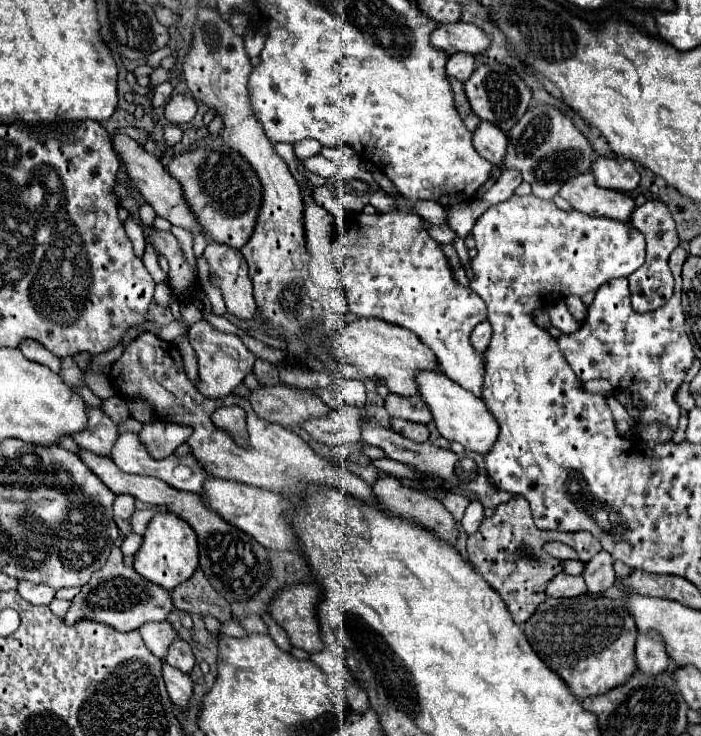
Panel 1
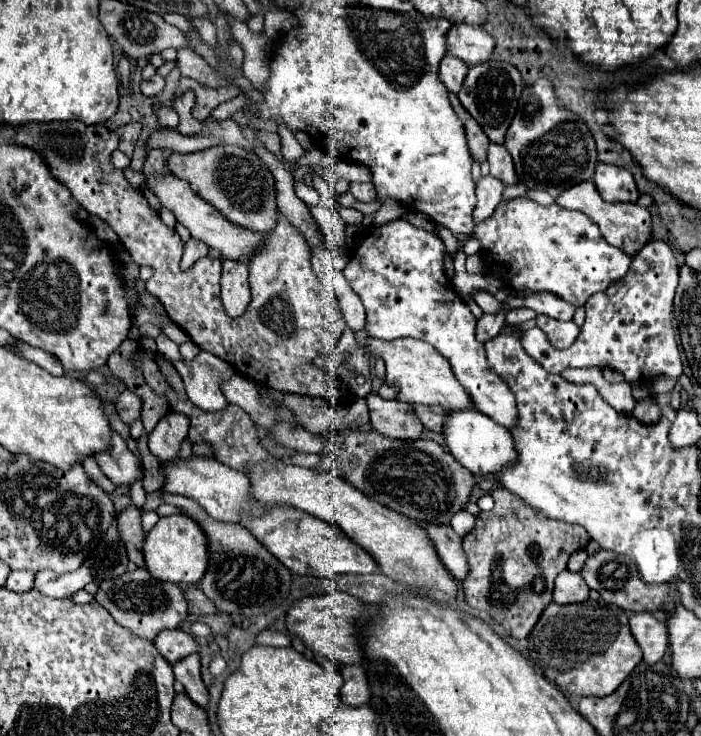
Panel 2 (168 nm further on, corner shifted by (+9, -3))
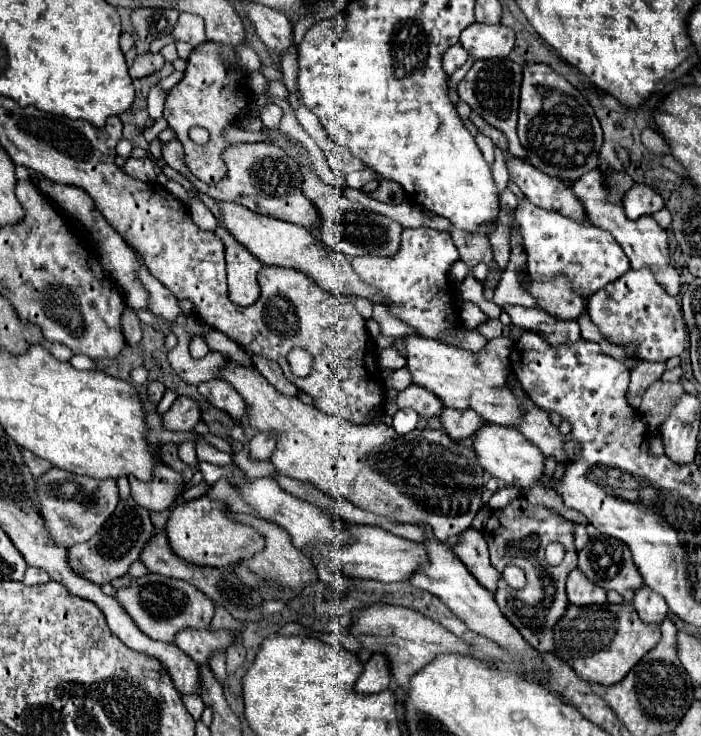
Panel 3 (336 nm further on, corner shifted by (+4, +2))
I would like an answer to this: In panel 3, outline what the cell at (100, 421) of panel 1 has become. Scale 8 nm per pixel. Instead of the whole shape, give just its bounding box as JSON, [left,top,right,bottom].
[129,460,183,510]

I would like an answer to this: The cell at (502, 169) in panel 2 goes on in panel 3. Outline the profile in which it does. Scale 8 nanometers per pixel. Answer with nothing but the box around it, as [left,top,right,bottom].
[505,156,585,220]

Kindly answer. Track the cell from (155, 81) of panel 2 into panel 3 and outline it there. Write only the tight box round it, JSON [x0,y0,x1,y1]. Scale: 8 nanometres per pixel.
[129,53,165,78]

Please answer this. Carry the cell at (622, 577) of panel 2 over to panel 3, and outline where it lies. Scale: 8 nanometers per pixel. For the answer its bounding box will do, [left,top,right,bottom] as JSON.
[579,534,643,604]

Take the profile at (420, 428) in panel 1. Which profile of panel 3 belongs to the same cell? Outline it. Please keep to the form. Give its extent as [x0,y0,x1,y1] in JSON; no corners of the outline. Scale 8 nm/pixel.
[393,384,443,420]

